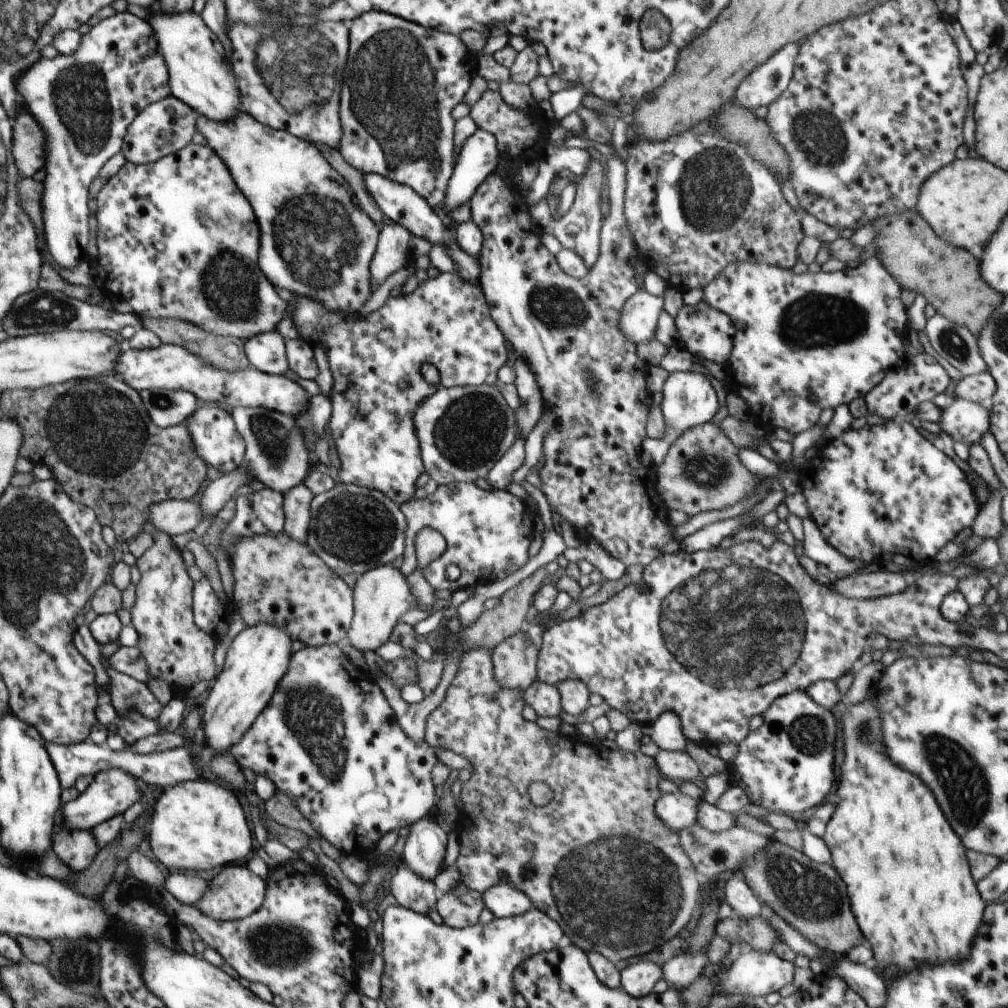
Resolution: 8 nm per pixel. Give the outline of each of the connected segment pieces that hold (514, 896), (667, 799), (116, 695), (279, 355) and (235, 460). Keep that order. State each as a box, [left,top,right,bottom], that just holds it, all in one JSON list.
[[482,884,533,918],[654,791,698,831],[104,659,162,720],[244,330,289,375],[184,402,245,474]]

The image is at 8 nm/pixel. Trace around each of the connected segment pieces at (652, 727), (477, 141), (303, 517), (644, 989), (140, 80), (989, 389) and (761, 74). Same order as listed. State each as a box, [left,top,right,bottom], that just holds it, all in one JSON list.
[[641,712,687,752],[443,129,503,215],[283,481,314,542],[621,957,662,999],[16,12,172,268],[954,371,996,408],[736,44,798,109]]

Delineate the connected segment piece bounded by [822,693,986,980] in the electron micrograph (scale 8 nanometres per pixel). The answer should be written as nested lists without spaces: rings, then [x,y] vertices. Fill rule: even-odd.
[[[873,693],[860,704],[848,705],[846,714],[839,715],[839,719],[844,732],[844,762],[840,766],[836,792],[840,802],[822,840],[830,848],[834,868],[848,886],[852,912],[864,941],[872,949],[876,972],[885,980],[896,980],[924,962],[944,964],[970,958],[970,946],[982,924],[986,904],[970,876],[960,838],[950,828],[924,782],[914,778],[912,772],[892,764],[886,756],[882,718]]]

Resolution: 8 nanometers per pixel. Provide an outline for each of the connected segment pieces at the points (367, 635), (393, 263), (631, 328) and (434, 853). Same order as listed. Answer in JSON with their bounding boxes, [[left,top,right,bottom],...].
[[347,565,418,653],[370,223,413,293],[618,289,663,345],[400,817,448,882]]

